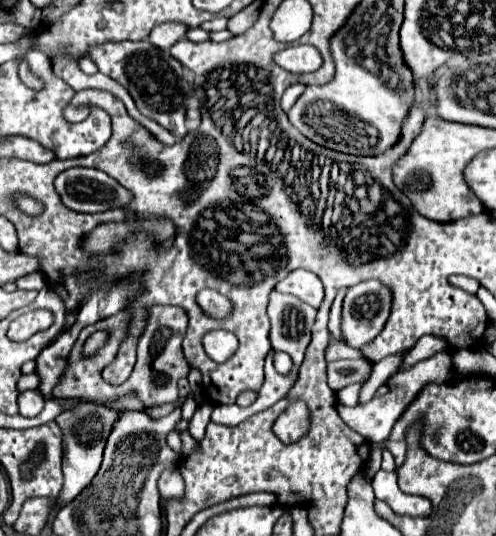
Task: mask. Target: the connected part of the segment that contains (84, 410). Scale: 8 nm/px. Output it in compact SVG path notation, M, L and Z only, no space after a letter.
M76 405L72 409L66 409L56 423L64 431L64 489L56 501L52 501L54 507L62 507L70 503L98 473L100 463L102 463L102 451L106 445L106 439L112 431L112 425L120 417L120 409L110 409L106 405Z

